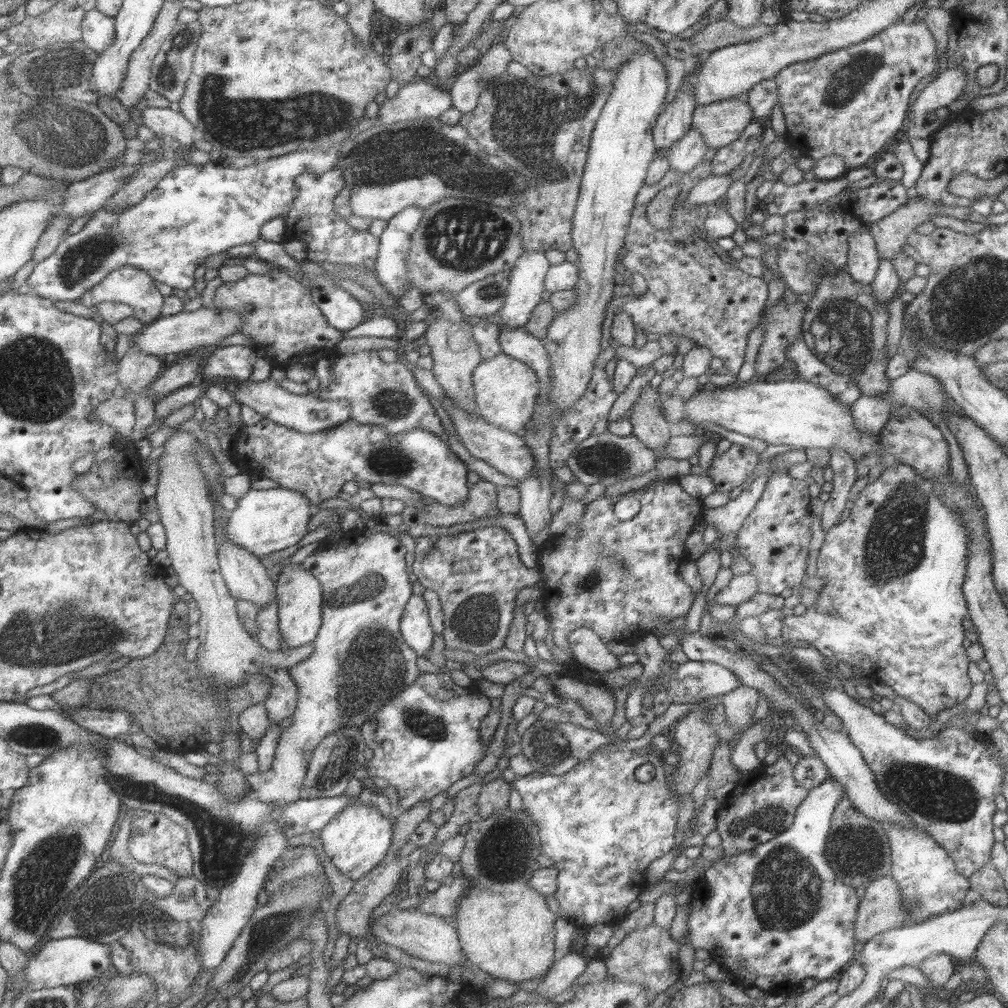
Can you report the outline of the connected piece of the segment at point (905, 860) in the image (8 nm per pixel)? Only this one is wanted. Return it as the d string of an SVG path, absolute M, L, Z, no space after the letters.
M881 823L888 835L892 855L891 874L902 892L902 906L908 914L906 924L920 924L944 912L958 910L972 897L969 880L956 870L956 864L944 846L940 846L922 828L900 829Z

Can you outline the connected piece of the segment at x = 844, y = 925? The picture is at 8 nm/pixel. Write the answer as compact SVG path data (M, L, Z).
M830 775L820 786L810 789L798 805L793 824L785 832L748 852L720 857L697 882L688 904L686 940L694 949L707 950L713 961L726 968L732 980L744 989L756 987L787 995L797 990L806 978L822 981L839 975L853 960L860 899L854 887L836 876L824 854L836 805L844 795L844 786Z

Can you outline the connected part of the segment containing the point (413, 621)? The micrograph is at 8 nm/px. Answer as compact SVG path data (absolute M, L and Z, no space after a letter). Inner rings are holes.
M414 594L403 619L402 630L408 644L420 654L428 656L436 642L436 630L430 612L429 601L424 595Z

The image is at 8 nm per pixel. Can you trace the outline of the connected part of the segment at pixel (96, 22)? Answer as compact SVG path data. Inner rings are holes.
M98 8L90 10L84 20L84 41L98 54L114 46L117 33L117 19L104 14Z

